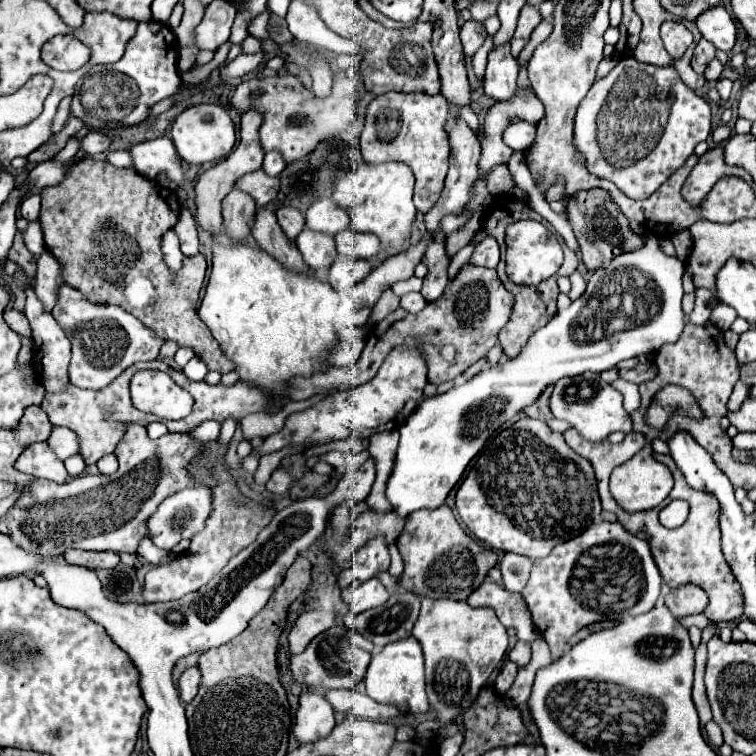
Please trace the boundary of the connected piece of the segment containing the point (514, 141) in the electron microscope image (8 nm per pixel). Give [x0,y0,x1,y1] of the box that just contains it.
[503,122,535,152]

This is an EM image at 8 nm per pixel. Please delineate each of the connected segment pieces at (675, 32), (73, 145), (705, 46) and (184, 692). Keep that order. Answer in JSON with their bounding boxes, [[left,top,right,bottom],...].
[[663,20,693,58],[55,138,81,160],[691,38,717,74],[179,666,199,704]]

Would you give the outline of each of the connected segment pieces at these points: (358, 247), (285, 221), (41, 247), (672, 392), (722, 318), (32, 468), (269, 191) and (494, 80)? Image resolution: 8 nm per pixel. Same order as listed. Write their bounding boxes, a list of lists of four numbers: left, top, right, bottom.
[[335,228,379,260],[277,206,305,240],[25,222,45,256],[655,384,703,420],[711,304,737,330],[15,442,69,484],[237,168,279,206],[485,42,519,100]]

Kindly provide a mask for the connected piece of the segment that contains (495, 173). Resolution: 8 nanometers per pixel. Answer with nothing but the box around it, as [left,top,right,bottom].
[487,166,515,194]

